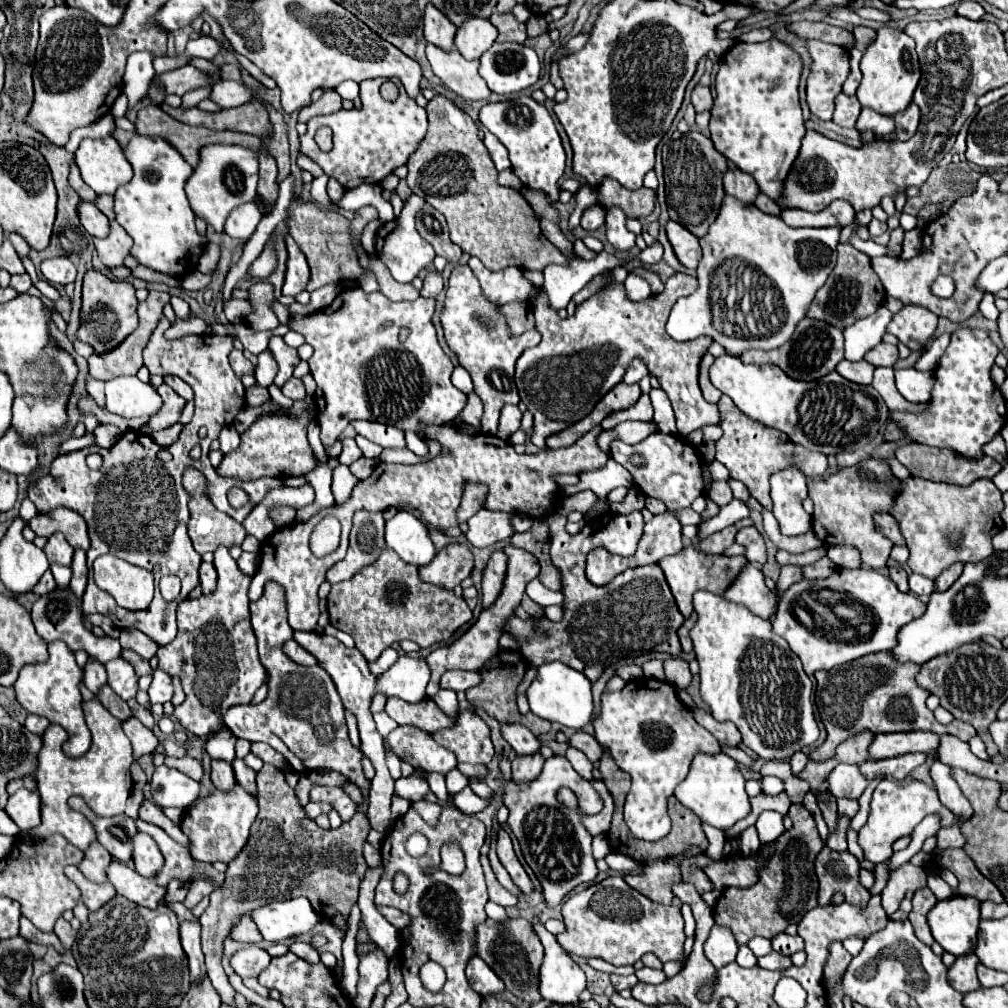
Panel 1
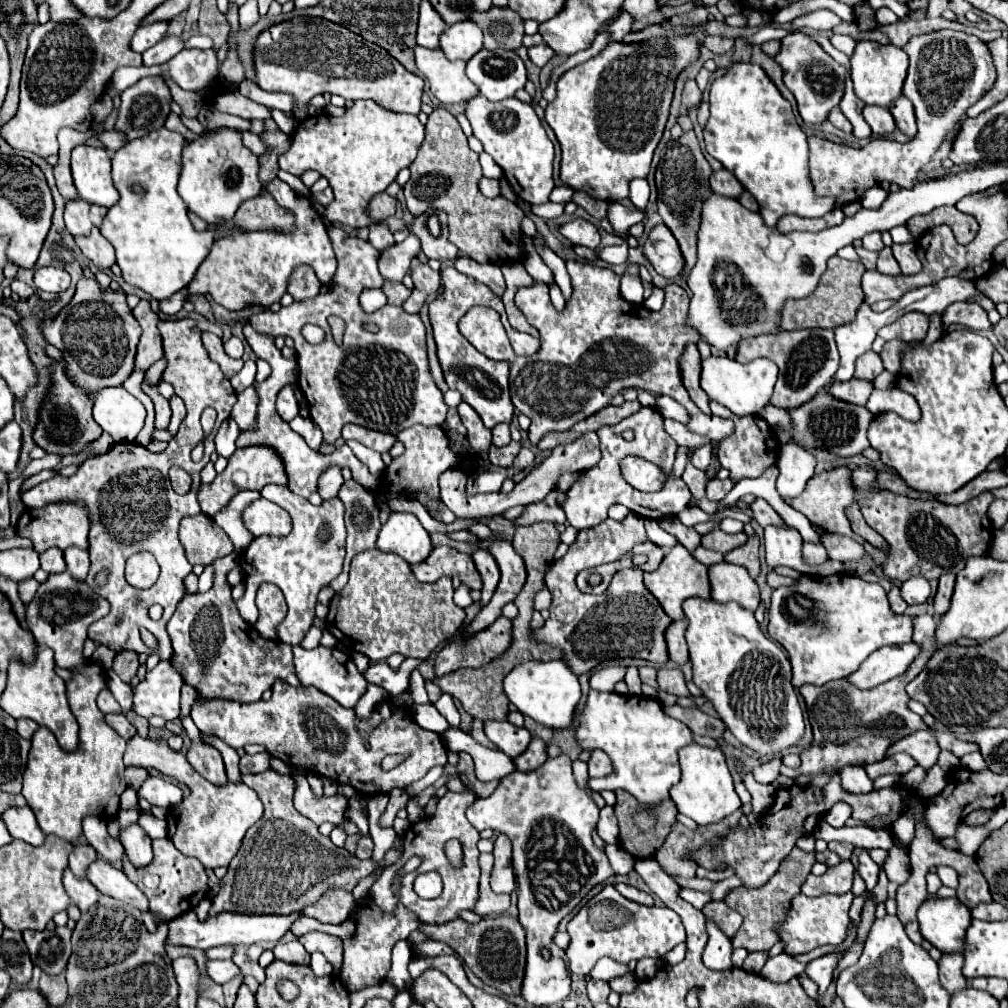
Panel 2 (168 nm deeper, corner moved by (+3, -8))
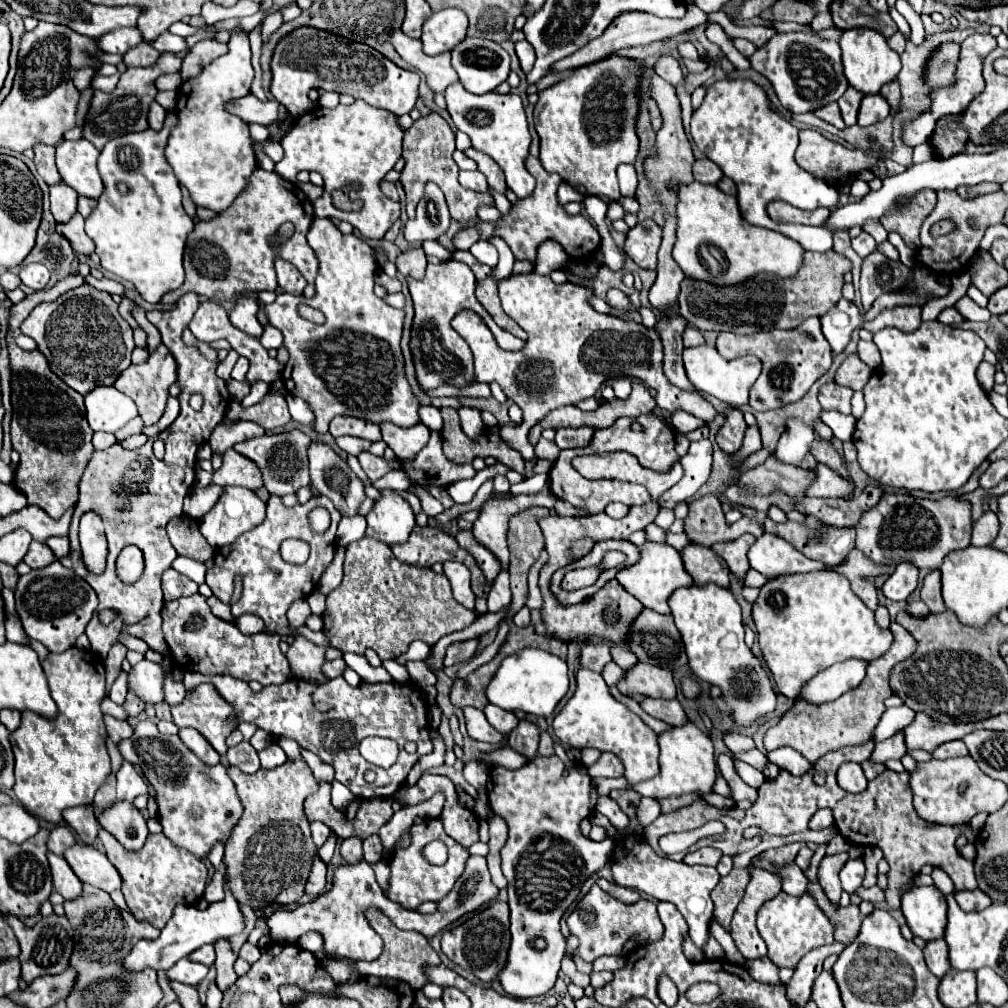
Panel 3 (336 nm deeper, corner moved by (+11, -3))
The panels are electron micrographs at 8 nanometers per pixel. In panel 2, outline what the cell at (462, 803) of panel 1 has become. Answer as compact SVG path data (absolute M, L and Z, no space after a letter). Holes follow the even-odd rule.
M559 755L547 759L533 773L509 773L499 781L493 795L475 799L467 807L465 817L477 831L503 831L513 843L513 865L519 881L519 923L527 931L523 999L535 1007L549 1007L565 1001L571 993L571 973L563 949L553 943L553 933L559 921L571 913L597 883L613 875L607 855L591 841L591 833L599 819L599 807L575 785L571 759ZM543 949L551 953L549 959L543 957Z

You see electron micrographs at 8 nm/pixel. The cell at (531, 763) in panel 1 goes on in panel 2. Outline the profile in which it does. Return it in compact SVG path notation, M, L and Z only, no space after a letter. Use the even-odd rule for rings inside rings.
M533 739L531 745L529 745L529 749L525 753L521 753L521 757L515 757L513 763L515 763L517 771L529 773L529 771L535 771L545 759L547 759L545 743L541 739Z

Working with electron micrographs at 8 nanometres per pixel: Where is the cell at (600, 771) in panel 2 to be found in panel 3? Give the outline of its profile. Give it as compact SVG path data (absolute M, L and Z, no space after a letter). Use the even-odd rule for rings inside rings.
M603 752L601 758L593 766L589 766L589 776L591 778L599 778L599 776L619 778L619 776L623 776L623 772L625 772L623 762L617 760L617 756L613 752Z

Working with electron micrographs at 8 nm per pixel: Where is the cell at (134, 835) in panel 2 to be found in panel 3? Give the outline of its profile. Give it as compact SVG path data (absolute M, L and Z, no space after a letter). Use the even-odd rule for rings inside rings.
M127 800L105 806L97 816L97 822L103 830L115 836L127 850L139 850L149 834L145 818L135 808L135 804Z

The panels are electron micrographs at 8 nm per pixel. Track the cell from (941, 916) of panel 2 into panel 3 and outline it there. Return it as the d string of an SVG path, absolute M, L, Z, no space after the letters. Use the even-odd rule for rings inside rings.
M913 886L901 896L901 912L911 932L925 942L943 938L947 900L935 886Z

